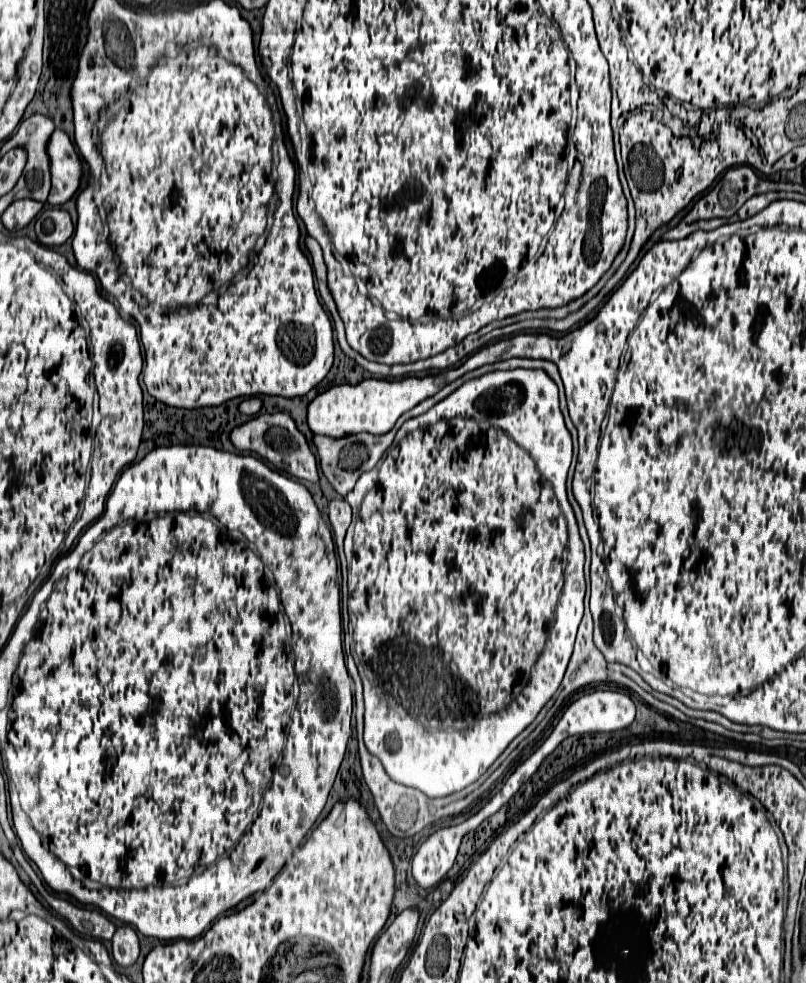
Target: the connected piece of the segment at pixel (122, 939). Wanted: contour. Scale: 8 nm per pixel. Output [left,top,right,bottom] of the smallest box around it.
[112,925,140,967]

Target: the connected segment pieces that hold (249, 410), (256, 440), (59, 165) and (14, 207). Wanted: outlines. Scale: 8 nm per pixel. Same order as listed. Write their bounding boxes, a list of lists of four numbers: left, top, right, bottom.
[[240,397,262,415],[230,413,318,483],[48,129,82,205],[2,199,44,231]]

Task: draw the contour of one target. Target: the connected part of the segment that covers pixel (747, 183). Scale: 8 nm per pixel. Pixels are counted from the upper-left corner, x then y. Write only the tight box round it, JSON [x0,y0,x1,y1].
[694,165,758,219]

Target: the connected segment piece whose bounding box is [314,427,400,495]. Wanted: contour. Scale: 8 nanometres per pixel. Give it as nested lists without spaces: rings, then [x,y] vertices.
[[[394,427],[392,431],[384,433],[384,435],[372,435],[372,433],[356,433],[356,435],[346,435],[340,439],[328,437],[328,435],[314,435],[314,443],[318,447],[318,455],[320,455],[320,467],[322,473],[326,475],[326,479],[332,483],[332,487],[340,493],[346,495],[348,491],[352,491],[352,487],[356,485],[358,477],[370,469],[376,467],[376,463],[382,459],[382,455],[386,453],[386,449],[392,445],[394,435],[400,427]]]

